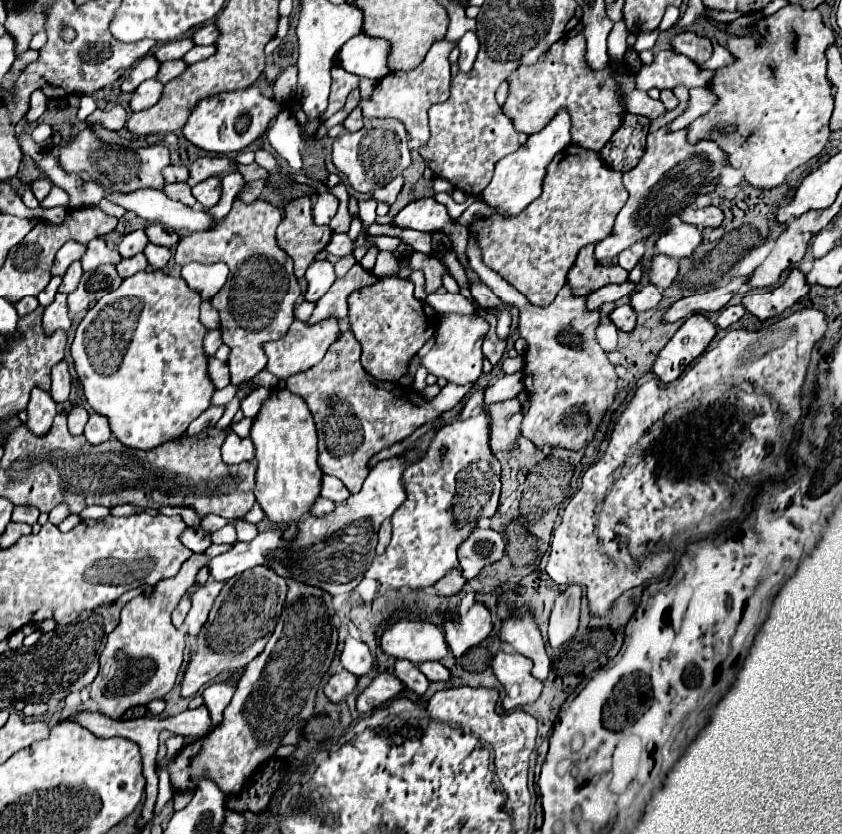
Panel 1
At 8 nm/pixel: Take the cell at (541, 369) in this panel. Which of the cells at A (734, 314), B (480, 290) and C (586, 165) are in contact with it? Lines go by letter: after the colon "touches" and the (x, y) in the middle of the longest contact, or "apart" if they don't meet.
A: apart
B: touches (491, 291)
C: touches (508, 280)

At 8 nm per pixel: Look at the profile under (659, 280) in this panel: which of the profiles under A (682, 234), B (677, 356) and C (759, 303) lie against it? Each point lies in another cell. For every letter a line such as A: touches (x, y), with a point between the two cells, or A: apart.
A: touches (667, 255)
B: apart
C: apart

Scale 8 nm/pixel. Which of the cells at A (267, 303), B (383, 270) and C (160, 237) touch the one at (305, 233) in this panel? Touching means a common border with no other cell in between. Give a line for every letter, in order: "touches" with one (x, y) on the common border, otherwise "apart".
A: touches (282, 248)
B: apart
C: apart

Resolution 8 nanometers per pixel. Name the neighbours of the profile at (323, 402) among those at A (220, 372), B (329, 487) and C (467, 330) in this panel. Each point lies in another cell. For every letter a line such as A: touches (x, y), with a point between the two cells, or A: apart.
A: apart
B: touches (339, 480)
C: touches (460, 384)

